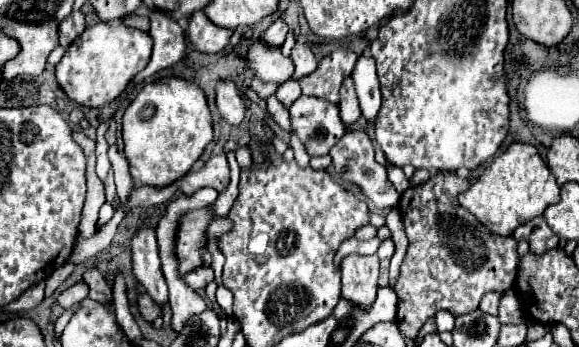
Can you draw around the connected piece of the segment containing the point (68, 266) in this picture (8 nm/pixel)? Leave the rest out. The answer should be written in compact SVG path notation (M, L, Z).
M67 261L65 265L61 265L61 267L57 267L49 277L47 277L47 285L45 285L45 297L51 297L53 293L55 293L55 289L73 273L73 269L75 269L75 263L71 263L71 261Z

